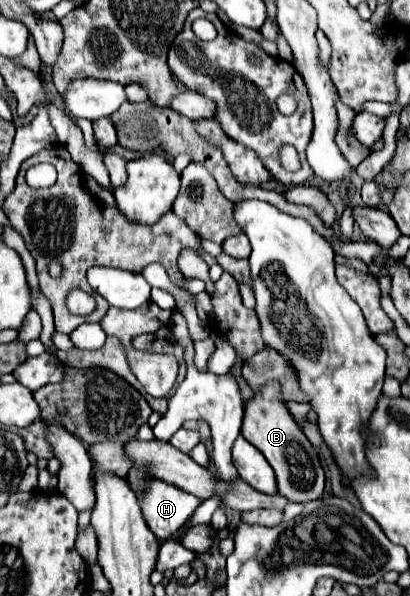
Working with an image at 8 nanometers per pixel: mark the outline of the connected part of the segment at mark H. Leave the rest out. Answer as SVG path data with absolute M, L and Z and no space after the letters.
M161 480L147 482L145 488L137 492L137 500L149 530L159 540L171 538L201 504L197 496Z

